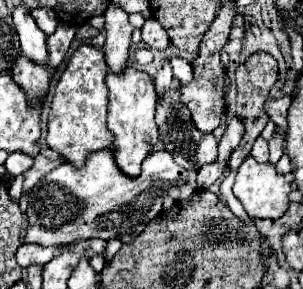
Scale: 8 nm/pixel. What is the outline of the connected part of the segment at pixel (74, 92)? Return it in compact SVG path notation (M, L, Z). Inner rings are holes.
M84 44L68 60L66 70L60 76L54 90L46 140L54 152L58 152L66 162L70 162L76 168L82 168L92 152L110 148L114 144L114 134L106 126L106 114L108 114L108 100L106 100L108 90L104 88L106 72L108 66L104 62L102 50Z

